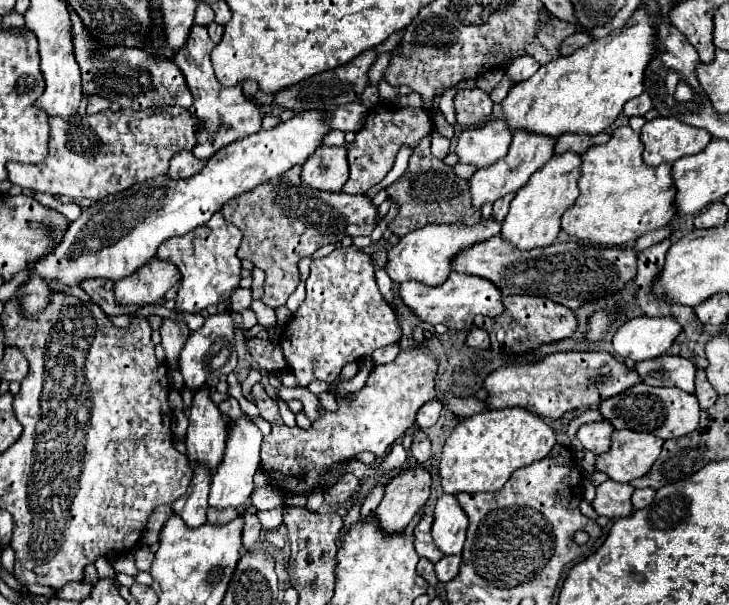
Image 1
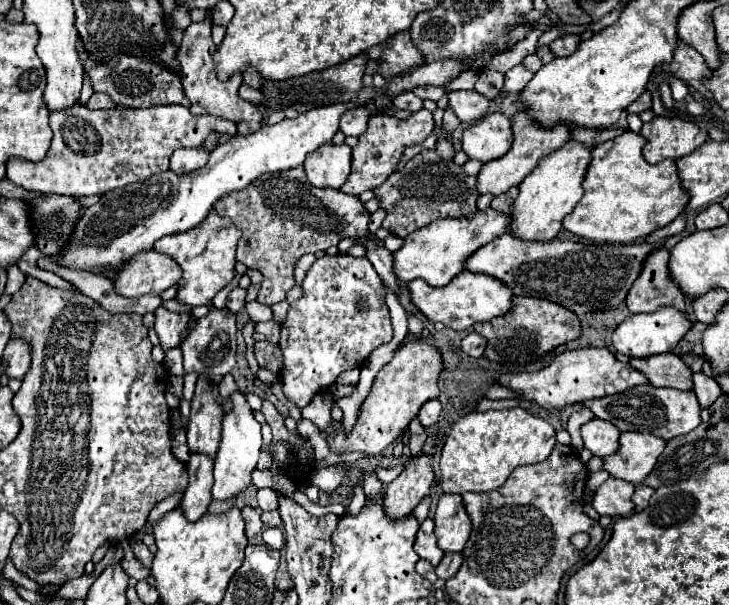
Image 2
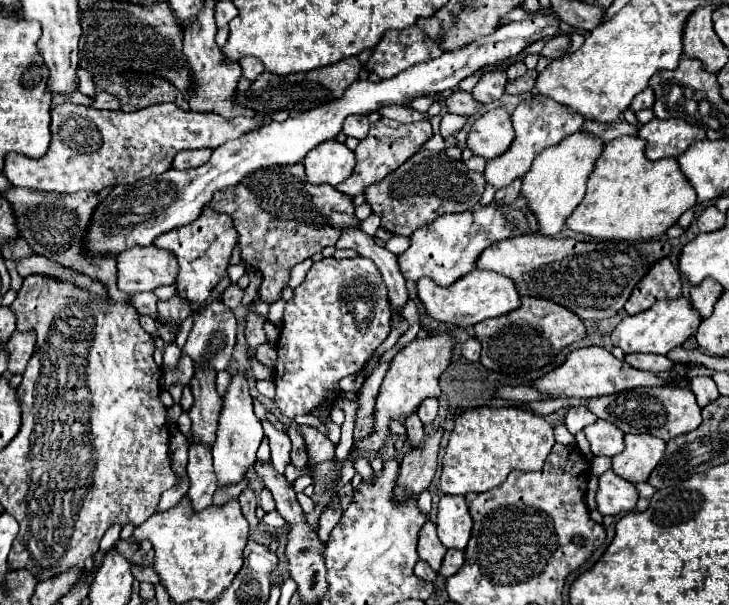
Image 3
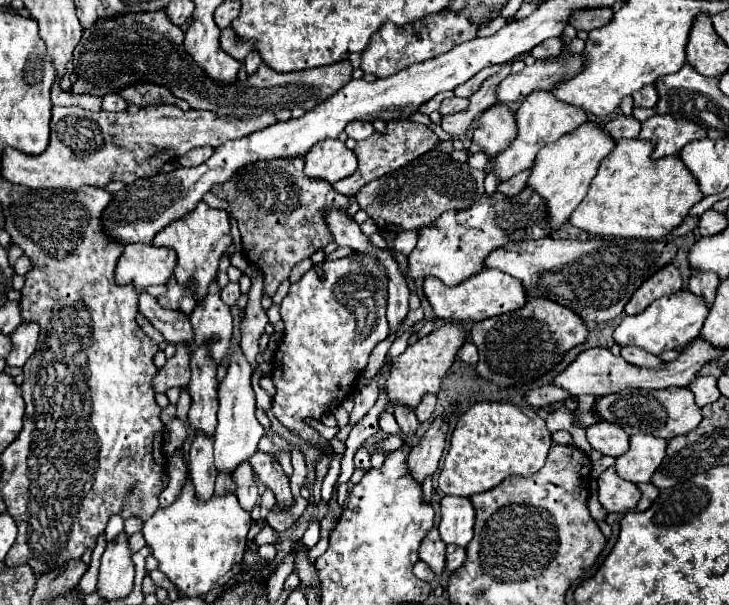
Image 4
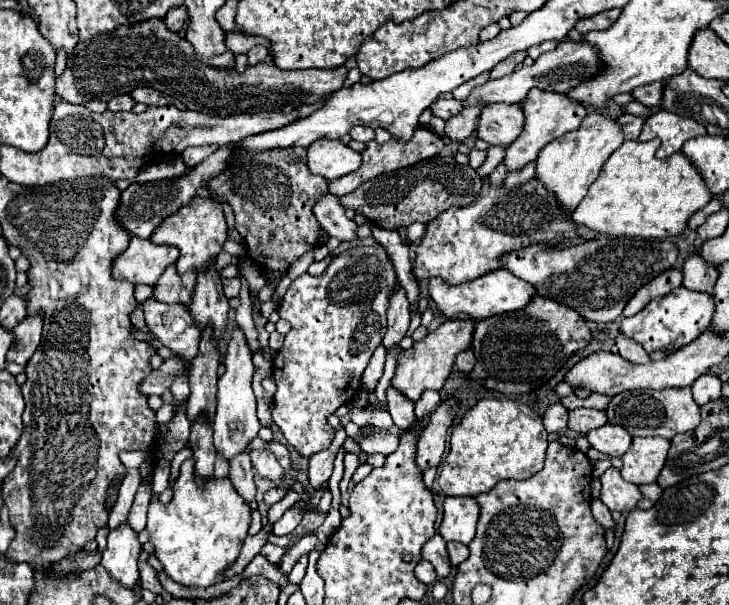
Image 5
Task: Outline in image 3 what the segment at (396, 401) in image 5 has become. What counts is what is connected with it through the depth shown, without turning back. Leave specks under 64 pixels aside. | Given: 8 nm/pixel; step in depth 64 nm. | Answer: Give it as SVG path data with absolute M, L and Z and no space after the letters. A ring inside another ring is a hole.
M412 414L408 420L406 420L406 430L408 430L408 440L412 446L420 446L422 440L424 440L424 426L418 418L418 414Z

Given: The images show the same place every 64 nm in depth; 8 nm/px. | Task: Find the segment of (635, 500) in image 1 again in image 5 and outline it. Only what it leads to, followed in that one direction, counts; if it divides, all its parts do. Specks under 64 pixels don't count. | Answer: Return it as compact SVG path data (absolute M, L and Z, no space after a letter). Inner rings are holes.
M642 484L640 492L642 492L642 500L638 502L638 508L646 510L646 508L652 508L652 504L660 498L662 488L658 484Z

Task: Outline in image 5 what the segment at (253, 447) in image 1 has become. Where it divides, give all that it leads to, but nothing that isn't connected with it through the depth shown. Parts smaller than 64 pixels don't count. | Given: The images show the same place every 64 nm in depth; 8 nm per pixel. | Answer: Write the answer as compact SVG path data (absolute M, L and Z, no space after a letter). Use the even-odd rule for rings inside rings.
M240 328L234 330L232 340L228 344L226 350L226 372L224 376L218 380L218 408L216 408L216 416L214 416L214 446L216 452L226 458L232 460L242 452L250 452L250 442L258 436L260 432L260 422L256 418L256 400L254 400L254 392L252 392L252 374L254 374L254 364L252 364L252 352L246 344L244 332Z

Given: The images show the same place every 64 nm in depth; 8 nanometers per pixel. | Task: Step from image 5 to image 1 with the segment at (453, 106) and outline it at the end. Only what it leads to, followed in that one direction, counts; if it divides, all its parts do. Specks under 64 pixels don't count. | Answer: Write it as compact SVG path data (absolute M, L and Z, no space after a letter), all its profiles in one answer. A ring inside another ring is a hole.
M480 88L460 90L454 98L454 104L456 104L456 122L462 128L482 126L484 122L488 122L494 106L490 96Z

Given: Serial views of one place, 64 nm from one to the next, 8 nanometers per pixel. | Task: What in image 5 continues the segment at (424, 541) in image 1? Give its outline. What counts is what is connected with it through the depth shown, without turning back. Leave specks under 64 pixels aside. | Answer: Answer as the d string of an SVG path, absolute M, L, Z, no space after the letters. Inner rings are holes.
M438 532L428 540L428 544L422 546L422 558L434 566L438 578L444 578L450 574L450 560L448 560L448 552L446 552L446 542Z

